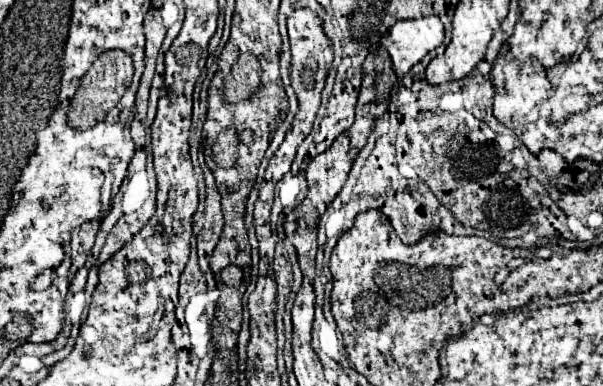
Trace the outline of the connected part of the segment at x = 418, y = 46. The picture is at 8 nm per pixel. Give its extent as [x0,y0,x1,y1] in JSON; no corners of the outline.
[382,16,444,70]

